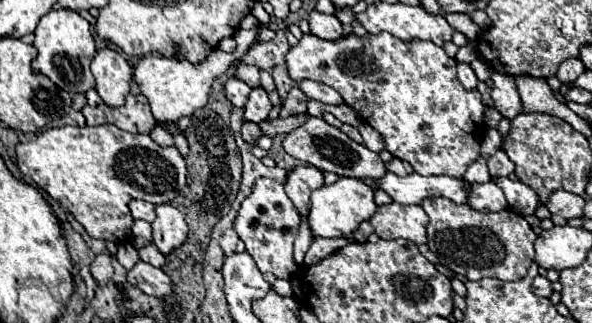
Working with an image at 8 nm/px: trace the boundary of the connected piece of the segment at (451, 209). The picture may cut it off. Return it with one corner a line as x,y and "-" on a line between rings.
445,198
425,200
421,208
429,216
427,246
443,266
467,276
467,280
481,280
487,276
499,280
521,280
527,274
527,268
535,258
533,242
537,236
515,210
489,212
489,222
479,222
477,210
451,204
451,200

